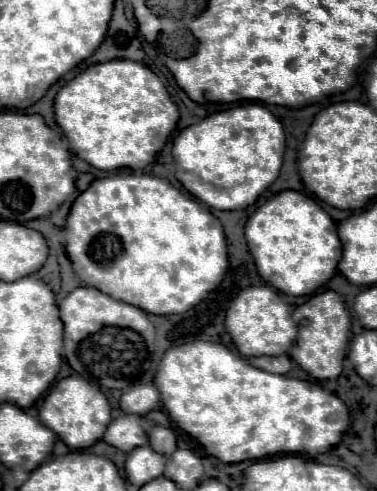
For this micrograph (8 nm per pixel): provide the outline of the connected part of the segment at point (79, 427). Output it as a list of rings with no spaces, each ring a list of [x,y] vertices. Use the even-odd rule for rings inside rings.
[[[82,377],[60,379],[44,397],[40,407],[40,421],[48,425],[70,449],[88,449],[102,439],[104,429],[112,419],[112,409],[106,395],[92,381]]]

